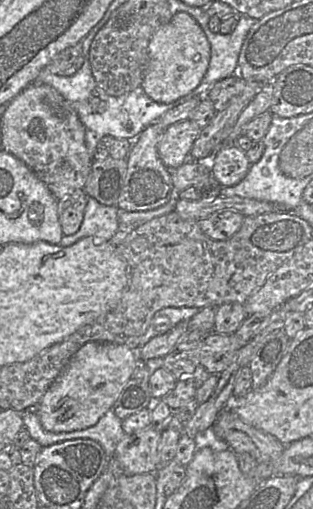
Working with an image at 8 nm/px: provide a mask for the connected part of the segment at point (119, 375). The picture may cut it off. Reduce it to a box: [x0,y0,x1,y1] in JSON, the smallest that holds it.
[38,343,136,433]

